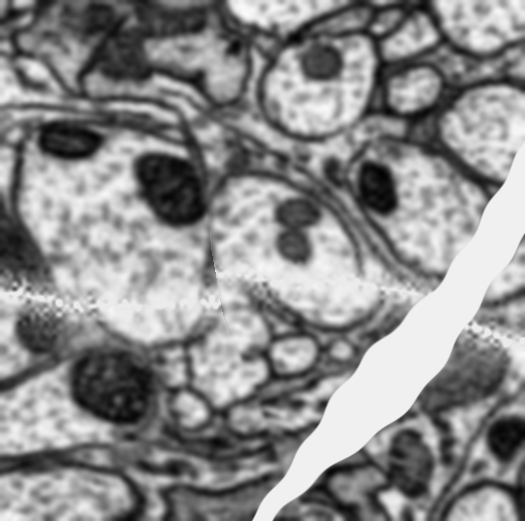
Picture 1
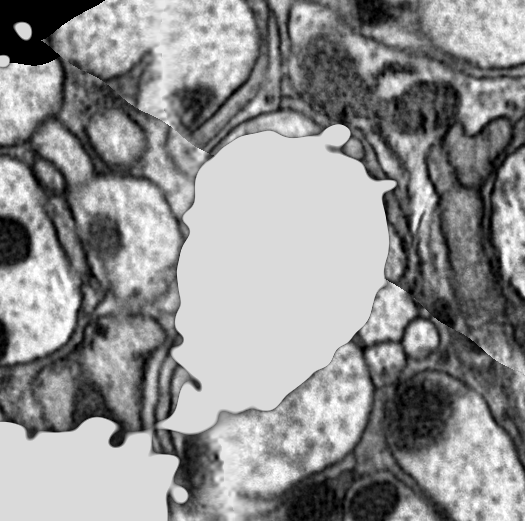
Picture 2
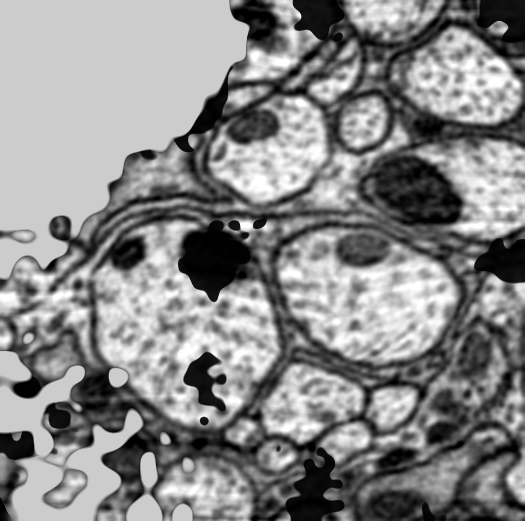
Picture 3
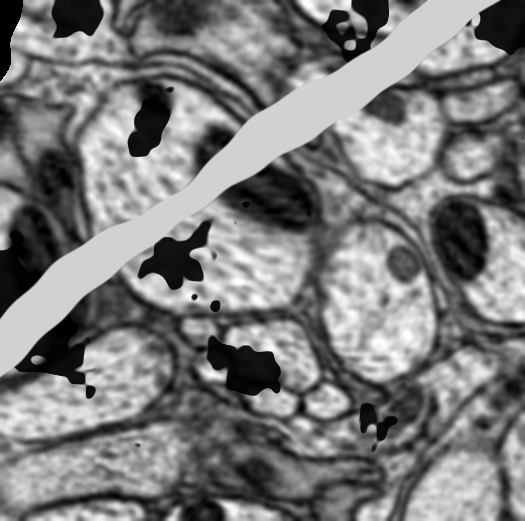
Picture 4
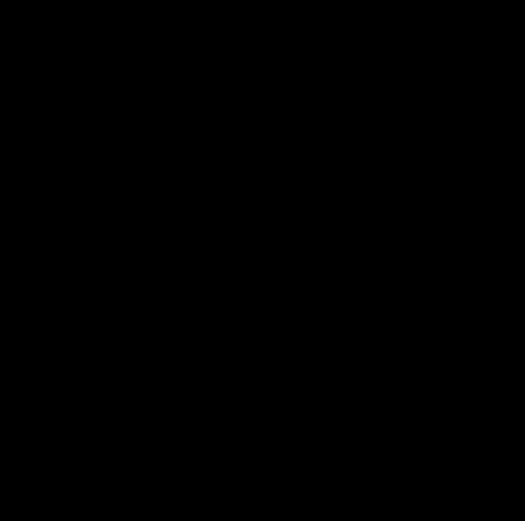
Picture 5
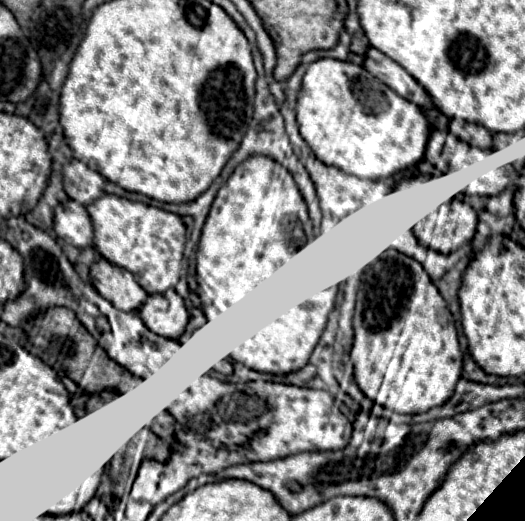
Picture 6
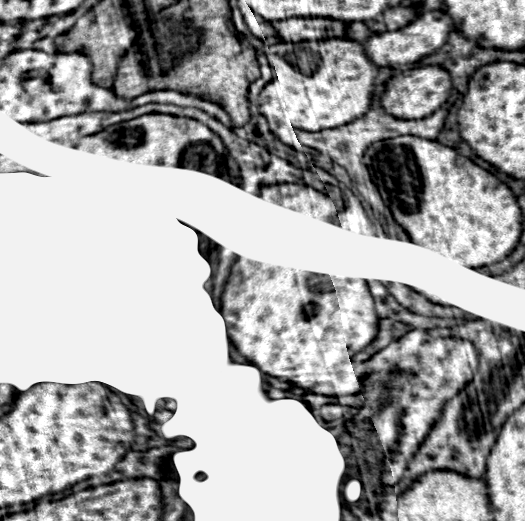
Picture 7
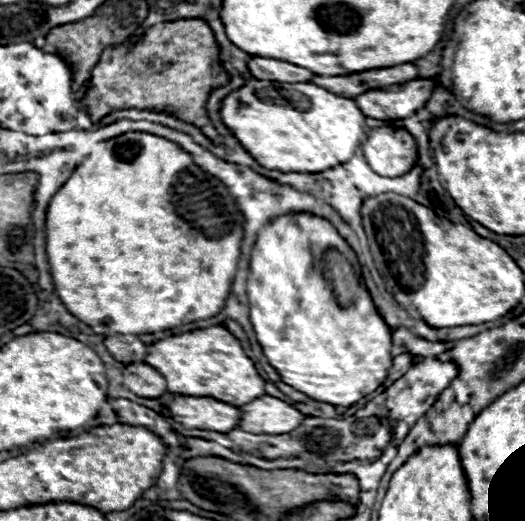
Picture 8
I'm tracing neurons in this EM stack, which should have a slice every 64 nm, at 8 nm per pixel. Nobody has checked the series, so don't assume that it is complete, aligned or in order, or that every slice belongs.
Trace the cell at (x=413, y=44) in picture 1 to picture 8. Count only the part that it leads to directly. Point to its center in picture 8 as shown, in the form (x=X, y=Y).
(x=394, y=103)

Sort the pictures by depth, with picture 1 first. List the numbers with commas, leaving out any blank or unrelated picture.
1, 2, 7, 6, 4, 3, 8

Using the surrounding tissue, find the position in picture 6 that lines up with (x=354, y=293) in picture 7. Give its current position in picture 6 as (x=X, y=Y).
(x=310, y=323)

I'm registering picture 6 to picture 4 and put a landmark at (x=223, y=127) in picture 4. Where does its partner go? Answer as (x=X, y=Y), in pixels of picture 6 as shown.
(x=240, y=71)

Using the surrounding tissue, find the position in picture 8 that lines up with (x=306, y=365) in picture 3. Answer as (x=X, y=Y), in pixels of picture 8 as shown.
(x=228, y=336)

